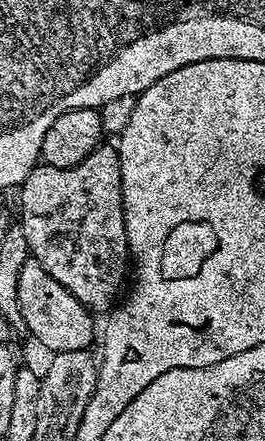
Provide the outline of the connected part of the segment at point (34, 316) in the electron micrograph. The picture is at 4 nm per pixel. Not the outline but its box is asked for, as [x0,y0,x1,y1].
[19,257,94,352]

